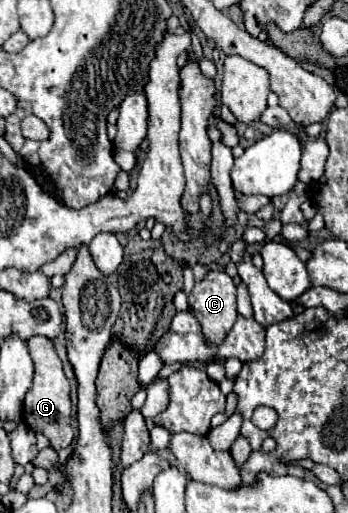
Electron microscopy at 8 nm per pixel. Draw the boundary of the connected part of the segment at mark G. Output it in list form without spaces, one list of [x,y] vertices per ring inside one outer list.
[[[33,337],[27,341],[29,345],[29,353],[33,357],[35,363],[35,375],[33,375],[33,385],[25,395],[23,401],[23,421],[33,429],[43,433],[49,443],[51,449],[55,449],[57,453],[65,447],[69,447],[73,443],[73,427],[71,427],[71,401],[69,401],[69,381],[63,373],[61,367],[61,359],[55,353],[53,341],[47,337]]]

